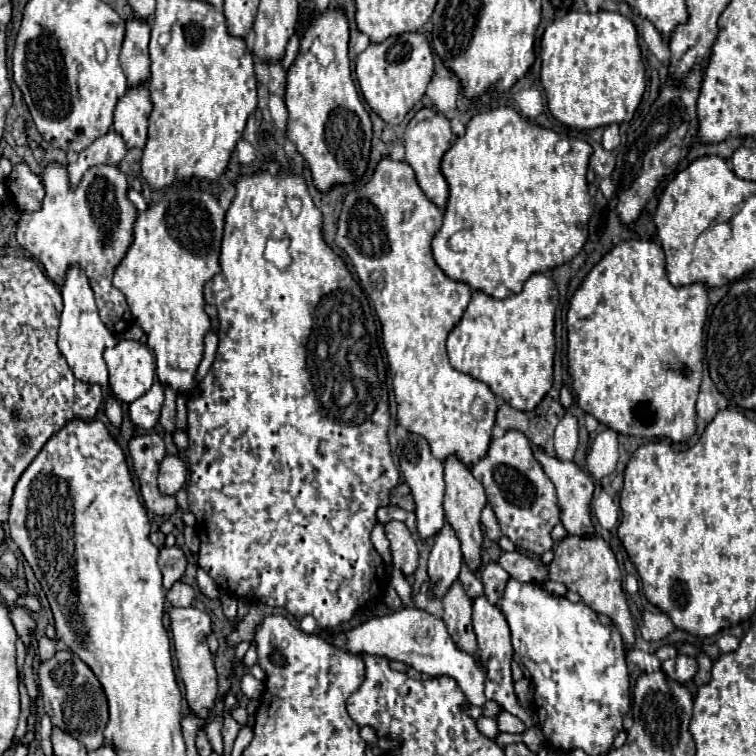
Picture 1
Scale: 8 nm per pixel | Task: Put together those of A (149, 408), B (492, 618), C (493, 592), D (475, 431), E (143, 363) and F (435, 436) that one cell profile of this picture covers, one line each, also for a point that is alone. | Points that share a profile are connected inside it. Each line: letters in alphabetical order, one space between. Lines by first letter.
A
B
C
D F
E

